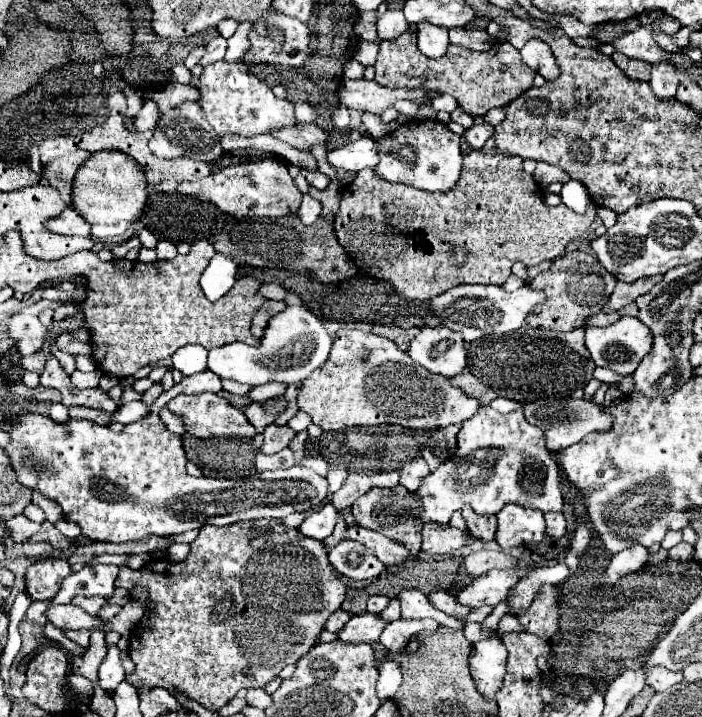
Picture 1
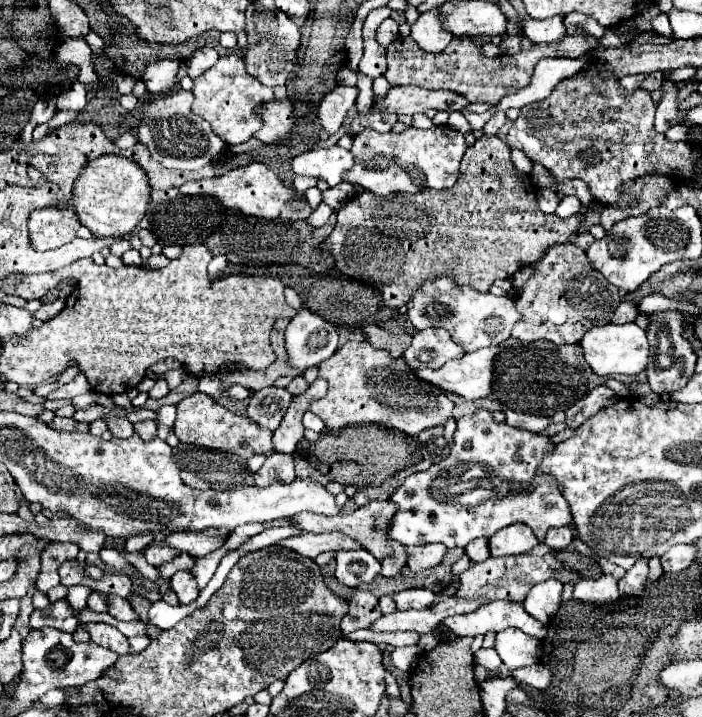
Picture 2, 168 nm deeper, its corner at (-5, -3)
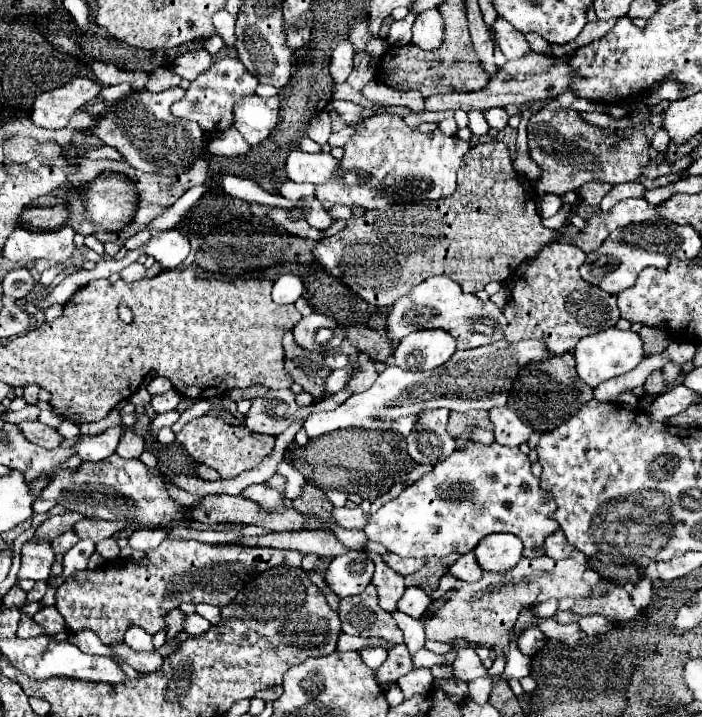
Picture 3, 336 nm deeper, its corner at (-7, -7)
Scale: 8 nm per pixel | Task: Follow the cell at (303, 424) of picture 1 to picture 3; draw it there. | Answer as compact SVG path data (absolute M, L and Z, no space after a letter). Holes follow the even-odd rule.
M502 338L488 346L480 346L472 350L456 350L456 354L444 366L440 366L440 370L410 372L410 370L400 370L398 366L390 364L380 372L372 388L350 396L344 404L340 404L332 412L312 414L306 420L304 430L310 438L318 438L322 434L342 430L342 428L390 430L396 418L416 414L418 410L448 408L454 412L468 412L472 408L490 410L494 406L506 406L516 374L524 366L532 362L548 362L548 358L552 358L550 350L546 350L544 342L536 338L520 340L514 344Z

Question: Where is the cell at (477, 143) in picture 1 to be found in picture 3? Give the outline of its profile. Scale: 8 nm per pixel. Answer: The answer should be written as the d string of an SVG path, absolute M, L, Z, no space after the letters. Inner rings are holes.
M492 108L492 110L486 110L486 112L484 112L484 118L486 118L486 122L488 122L492 128L502 130L502 128L506 128L510 116L506 114L504 108Z

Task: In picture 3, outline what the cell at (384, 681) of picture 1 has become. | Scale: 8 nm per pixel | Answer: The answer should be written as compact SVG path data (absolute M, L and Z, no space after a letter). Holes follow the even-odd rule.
M392 612L392 616L398 622L398 628L404 632L404 644L410 650L410 654L416 654L416 650L420 650L426 642L422 622L414 620L414 618L410 618L408 614L402 614L402 612Z

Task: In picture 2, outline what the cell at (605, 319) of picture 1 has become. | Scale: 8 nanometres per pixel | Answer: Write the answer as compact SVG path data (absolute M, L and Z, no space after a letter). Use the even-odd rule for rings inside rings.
M620 302L620 306L618 306L618 308L616 308L616 312L614 312L612 322L614 322L614 324L634 322L636 314L638 314L638 308L636 308L634 304L630 304L630 302Z

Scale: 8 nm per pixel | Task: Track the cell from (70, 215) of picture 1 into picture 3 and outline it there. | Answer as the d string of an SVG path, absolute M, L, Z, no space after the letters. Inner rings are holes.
M22 226L12 230L8 242L4 244L2 256L12 262L32 262L38 258L52 262L66 262L74 252L76 232L64 226L54 232L30 232Z

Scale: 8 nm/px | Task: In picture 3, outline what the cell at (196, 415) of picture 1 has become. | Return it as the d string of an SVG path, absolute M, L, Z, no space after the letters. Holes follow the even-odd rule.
M200 416L184 424L184 428L176 434L176 440L186 448L190 458L196 462L208 464L222 478L234 478L240 472L256 468L274 448L274 436L254 434L246 426L230 426L214 416Z

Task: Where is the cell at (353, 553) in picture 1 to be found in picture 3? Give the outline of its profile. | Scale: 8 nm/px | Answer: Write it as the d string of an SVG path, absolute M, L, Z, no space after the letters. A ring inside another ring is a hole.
M346 552L340 556L334 556L334 560L326 568L326 582L330 588L340 596L354 596L360 594L372 580L374 574L374 562L368 554L362 552Z

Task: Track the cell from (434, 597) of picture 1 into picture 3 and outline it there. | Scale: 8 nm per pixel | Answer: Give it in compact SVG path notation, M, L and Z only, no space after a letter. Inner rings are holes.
M406 588L404 596L398 602L398 610L412 616L412 618L422 618L426 608L430 606L430 596L422 588Z

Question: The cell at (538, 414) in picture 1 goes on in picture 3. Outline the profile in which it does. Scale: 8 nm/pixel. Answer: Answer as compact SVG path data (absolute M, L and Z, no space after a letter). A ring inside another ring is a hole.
M506 406L490 410L490 422L494 430L494 440L502 446L520 446L528 442L530 428Z

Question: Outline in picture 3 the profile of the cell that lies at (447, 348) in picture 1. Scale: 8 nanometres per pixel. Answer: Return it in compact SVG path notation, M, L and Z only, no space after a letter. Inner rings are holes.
M440 328L408 334L394 350L394 364L402 370L434 370L456 352L456 340Z

